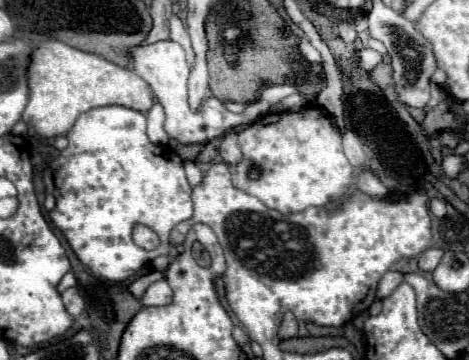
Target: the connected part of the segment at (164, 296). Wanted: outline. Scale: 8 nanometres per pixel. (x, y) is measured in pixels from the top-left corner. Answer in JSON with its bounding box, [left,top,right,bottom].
[141,279,173,305]

